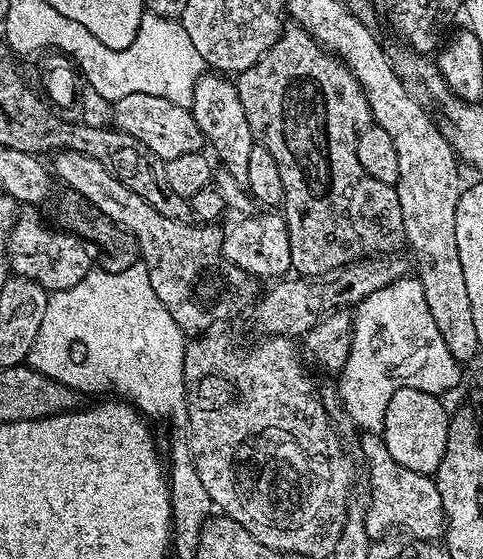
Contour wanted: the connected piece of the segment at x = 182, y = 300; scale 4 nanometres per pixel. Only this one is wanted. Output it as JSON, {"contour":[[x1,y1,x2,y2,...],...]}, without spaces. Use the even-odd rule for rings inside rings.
{"contour":[[66,150,55,153,51,160,53,177,59,183,61,180,67,191,82,194,82,198,98,206,102,214,125,228,138,241,142,262,148,268,154,292,185,332,198,319,224,324,231,316,253,307,258,296,257,281,225,260,224,232,221,229,201,226,196,222,171,220,166,218,166,214,158,214,150,202,138,198,138,194,134,194,130,186,122,186,122,182,118,182,118,178,106,170,102,162,94,162,94,158,86,158,86,154]]}

